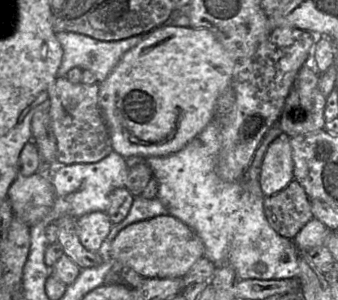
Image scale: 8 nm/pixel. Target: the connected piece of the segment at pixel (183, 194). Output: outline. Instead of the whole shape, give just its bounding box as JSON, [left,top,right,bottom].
[127,118,299,280]

